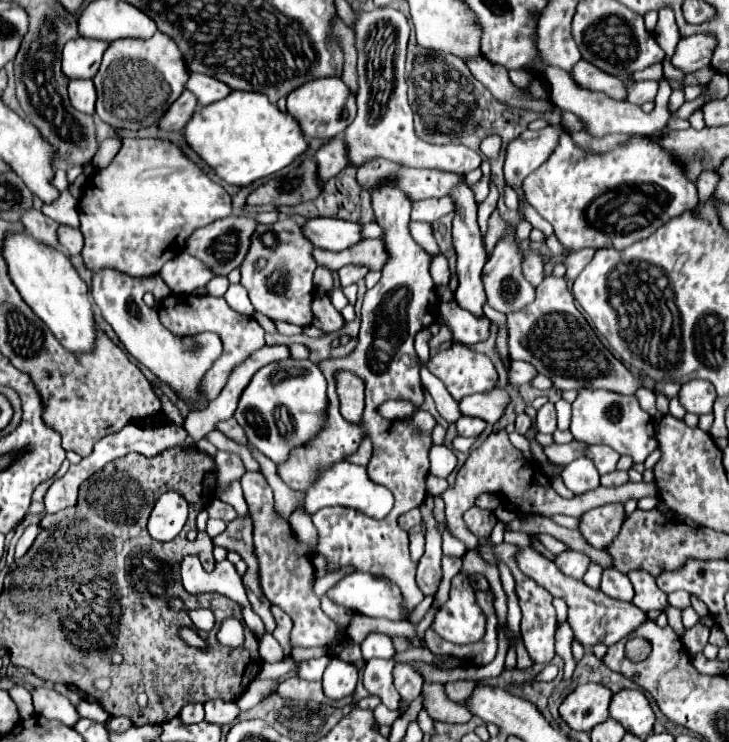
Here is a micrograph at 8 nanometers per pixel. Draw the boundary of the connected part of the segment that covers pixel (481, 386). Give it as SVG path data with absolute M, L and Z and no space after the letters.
M453 344L449 350L441 350L439 354L435 354L435 358L429 360L429 370L441 378L449 390L449 394L459 402L463 396L475 394L475 392L489 392L493 390L493 386L497 384L497 370L493 366L493 362L489 360L489 356L473 352L469 348L465 348L463 344Z

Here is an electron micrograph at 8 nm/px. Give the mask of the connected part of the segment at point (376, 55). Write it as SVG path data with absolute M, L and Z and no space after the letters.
M391 6L377 8L373 12L357 14L355 36L357 36L357 74L359 74L359 94L357 94L357 118L345 130L343 138L347 142L349 162L361 166L365 160L381 156L403 166L413 168L439 168L467 174L481 164L481 156L465 146L433 146L419 140L413 134L413 112L407 100L405 84L405 50L409 40L407 18Z

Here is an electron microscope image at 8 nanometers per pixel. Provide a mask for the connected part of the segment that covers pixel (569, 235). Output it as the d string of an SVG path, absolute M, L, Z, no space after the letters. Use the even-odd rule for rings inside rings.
M563 131L549 160L523 180L523 192L527 202L551 222L557 240L567 252L577 252L585 246L613 246L621 250L647 238L669 218L695 206L699 200L697 188L681 162L677 162L677 156L641 134L631 134L625 146L617 146L609 154L589 154ZM611 192L621 194L619 200L597 200L611 198Z

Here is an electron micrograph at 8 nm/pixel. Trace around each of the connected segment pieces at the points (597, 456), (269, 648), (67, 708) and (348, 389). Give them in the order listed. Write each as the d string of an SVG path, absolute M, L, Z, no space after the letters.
M589 446L589 450L587 450L585 456L595 462L600 476L617 470L619 454L613 448L609 448L609 446Z
M265 634L259 638L259 654L265 662L281 662L283 660L281 644L271 634Z
M35 688L33 690L33 706L37 716L45 716L49 720L59 720L65 726L75 726L81 718L71 700L51 688Z
M341 372L337 376L337 392L341 400L341 414L349 422L357 422L363 412L363 382L355 374Z

